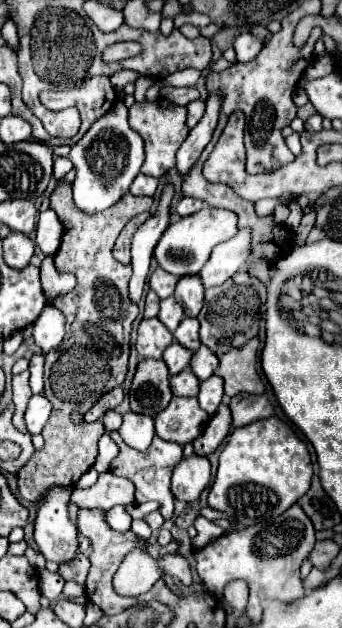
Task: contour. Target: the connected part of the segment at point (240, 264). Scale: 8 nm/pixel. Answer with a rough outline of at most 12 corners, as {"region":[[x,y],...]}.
{"region":[[250,232],[212,250],[200,270],[206,288],[220,286],[244,268]]}

